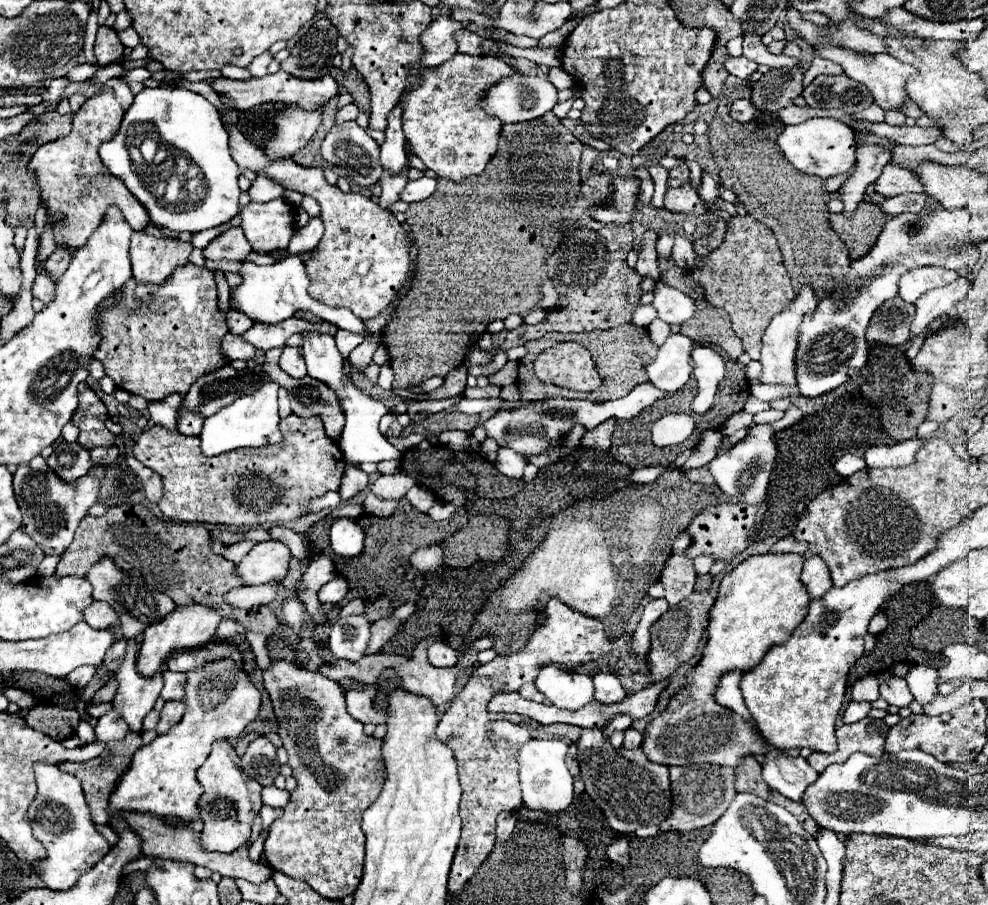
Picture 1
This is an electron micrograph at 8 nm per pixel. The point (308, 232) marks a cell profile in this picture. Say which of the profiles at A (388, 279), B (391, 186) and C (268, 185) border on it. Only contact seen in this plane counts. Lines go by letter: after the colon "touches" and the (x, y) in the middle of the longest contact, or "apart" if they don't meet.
A: touches (323, 232)
B: apart
C: apart

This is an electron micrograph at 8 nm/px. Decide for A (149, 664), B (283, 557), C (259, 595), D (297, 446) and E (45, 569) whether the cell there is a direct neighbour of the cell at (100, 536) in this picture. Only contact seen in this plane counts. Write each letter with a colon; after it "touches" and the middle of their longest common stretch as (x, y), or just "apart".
A: touches (201, 606)
B: touches (235, 574)
C: touches (236, 607)
D: touches (177, 520)
E: touches (56, 565)

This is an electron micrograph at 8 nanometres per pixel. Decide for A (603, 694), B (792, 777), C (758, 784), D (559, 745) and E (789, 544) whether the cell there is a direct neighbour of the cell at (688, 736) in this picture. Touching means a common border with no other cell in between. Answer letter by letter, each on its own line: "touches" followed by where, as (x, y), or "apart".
A: apart
B: touches (766, 748)
C: touches (743, 759)
D: apart
E: touches (785, 553)

